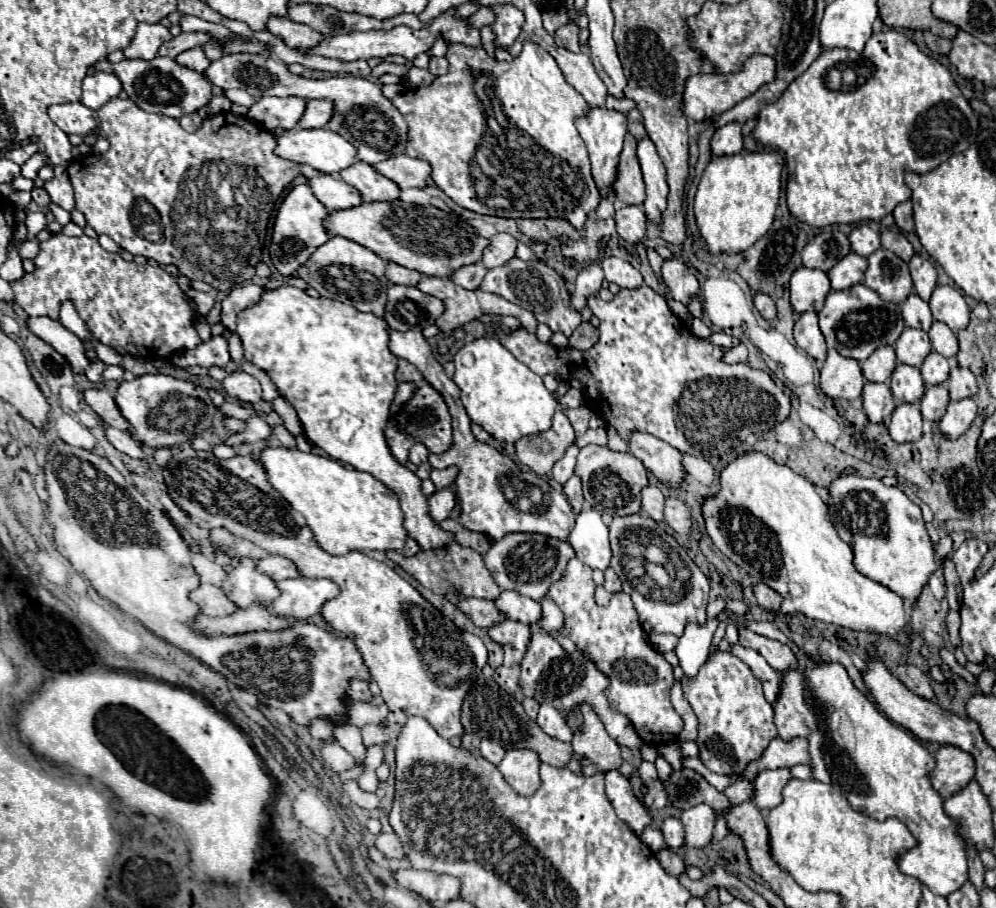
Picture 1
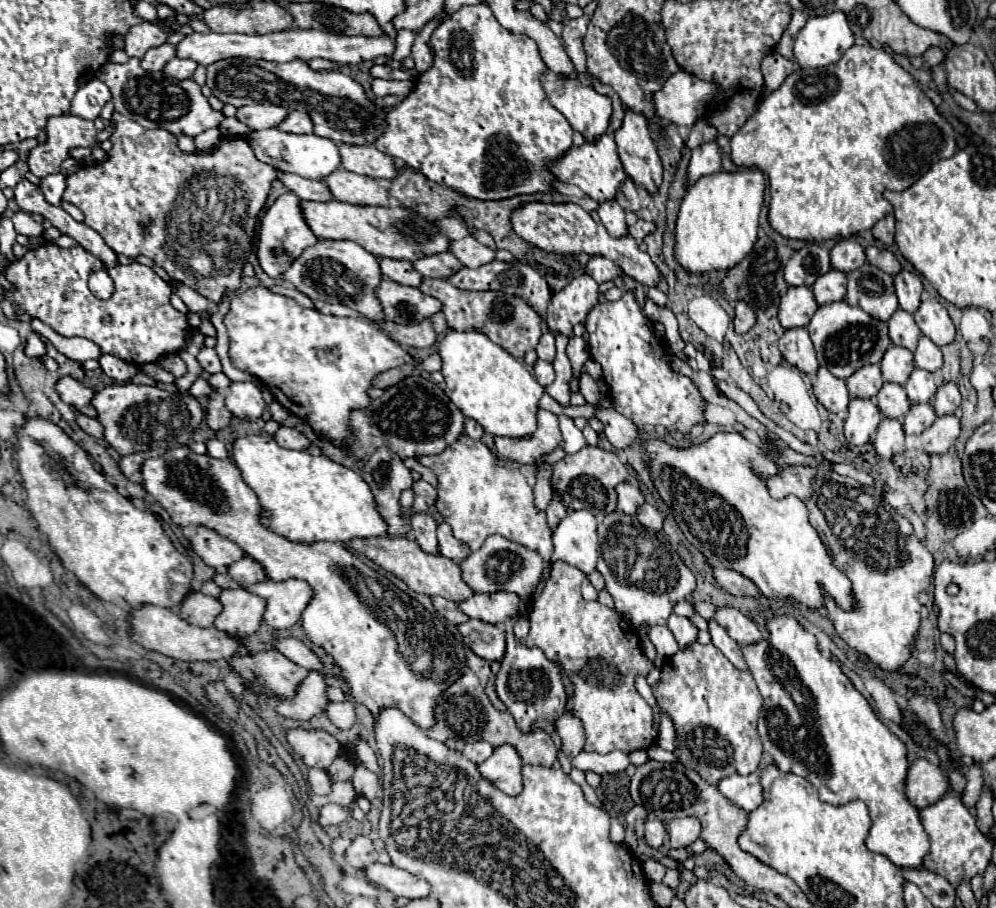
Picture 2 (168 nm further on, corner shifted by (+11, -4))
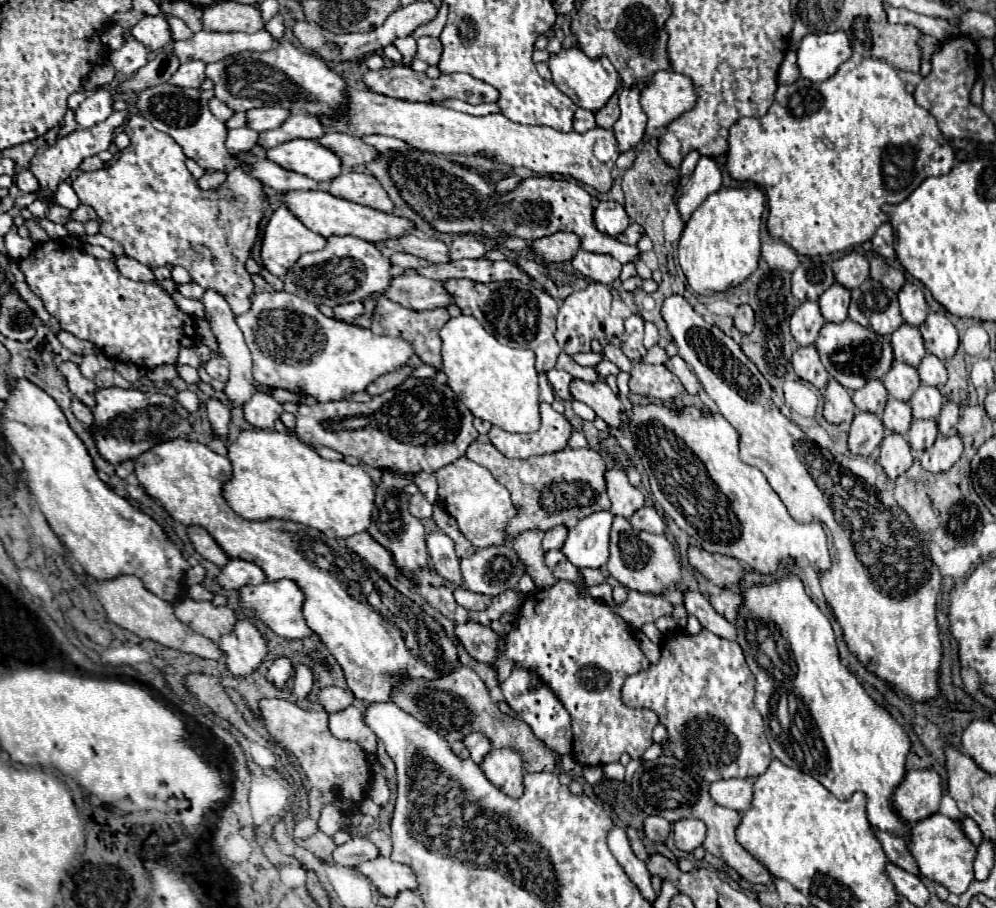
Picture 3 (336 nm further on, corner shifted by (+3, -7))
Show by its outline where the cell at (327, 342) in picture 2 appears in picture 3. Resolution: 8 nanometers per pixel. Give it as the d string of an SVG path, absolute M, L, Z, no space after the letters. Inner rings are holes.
M270 291L252 295L252 307L248 313L236 317L238 327L244 333L246 345L252 353L254 361L254 381L260 385L268 385L274 389L288 389L296 395L310 395L318 403L348 399L356 391L364 391L378 377L404 367L414 349L400 337L380 337L370 329L350 325L338 319L330 319L322 315L310 299L302 299L288 291Z

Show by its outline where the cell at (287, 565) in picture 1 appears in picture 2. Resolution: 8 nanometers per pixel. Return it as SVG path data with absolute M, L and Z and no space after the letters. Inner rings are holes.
M248 556L236 560L232 566L228 566L228 576L232 580L236 580L240 586L250 586L250 584L256 584L256 582L268 580L264 568Z

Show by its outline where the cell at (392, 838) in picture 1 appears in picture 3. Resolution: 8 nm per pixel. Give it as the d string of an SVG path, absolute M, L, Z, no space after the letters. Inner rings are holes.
M352 837L348 843L336 847L334 851L334 861L346 867L358 867L360 863L376 857L378 857L378 847L366 837Z

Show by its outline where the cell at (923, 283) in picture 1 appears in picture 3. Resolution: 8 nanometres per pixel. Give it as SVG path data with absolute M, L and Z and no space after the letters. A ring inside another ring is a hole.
M904 283L904 287L898 291L898 299L900 299L900 311L906 323L918 327L920 323L924 323L926 315L928 315L928 303L924 297L924 291L914 285L914 283Z

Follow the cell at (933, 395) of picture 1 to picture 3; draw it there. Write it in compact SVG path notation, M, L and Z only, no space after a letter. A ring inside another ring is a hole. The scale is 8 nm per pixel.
M914 419L908 431L908 443L912 449L926 449L938 437L938 425L934 419Z

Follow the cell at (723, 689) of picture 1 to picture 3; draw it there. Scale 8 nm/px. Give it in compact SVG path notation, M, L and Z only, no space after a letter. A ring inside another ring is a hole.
M702 629L696 637L690 637L684 631L672 633L668 641L662 641L660 651L662 657L658 665L650 665L648 671L628 677L622 687L622 701L628 707L652 709L668 729L668 743L674 757L692 767L694 773L706 781L762 775L772 761L772 753L768 739L764 737L762 715L754 705L756 677L748 669L740 645Z

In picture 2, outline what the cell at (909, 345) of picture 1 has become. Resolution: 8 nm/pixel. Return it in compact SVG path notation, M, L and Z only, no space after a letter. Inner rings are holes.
M890 346L880 360L880 368L884 382L896 382L904 386L914 370L914 354L902 346Z

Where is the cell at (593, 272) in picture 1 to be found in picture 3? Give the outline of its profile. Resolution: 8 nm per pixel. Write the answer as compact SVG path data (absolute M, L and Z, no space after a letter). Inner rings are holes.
M590 283L586 289L568 295L556 317L558 321L556 341L562 347L562 351L566 351L568 355L588 353L592 339L620 335L624 331L622 319L610 315L610 309L612 309L612 295L610 295L610 289L602 283Z

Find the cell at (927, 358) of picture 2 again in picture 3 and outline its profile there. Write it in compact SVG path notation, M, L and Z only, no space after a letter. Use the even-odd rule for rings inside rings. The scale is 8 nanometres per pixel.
M926 353L926 357L924 357L922 363L918 365L918 373L920 373L920 381L922 381L924 385L942 387L942 385L946 383L946 379L948 379L944 361L938 359L938 357L932 355L932 353Z

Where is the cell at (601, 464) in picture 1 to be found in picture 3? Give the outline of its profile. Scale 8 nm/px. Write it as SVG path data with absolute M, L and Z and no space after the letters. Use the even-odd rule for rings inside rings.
M474 441L466 457L486 467L498 483L502 483L520 513L508 525L508 543L524 529L550 529L552 525L572 527L582 517L594 511L610 511L612 503L606 491L606 457L596 449L562 449L558 453L530 457L530 459L508 459L492 443Z

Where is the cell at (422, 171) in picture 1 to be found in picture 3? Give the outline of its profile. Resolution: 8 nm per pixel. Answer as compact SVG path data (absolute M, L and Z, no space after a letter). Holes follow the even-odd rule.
M324 133L324 137L318 139L320 145L336 153L346 167L356 167L356 165L368 165L374 159L378 159L378 151L372 149L362 141L358 135L346 135L346 133Z

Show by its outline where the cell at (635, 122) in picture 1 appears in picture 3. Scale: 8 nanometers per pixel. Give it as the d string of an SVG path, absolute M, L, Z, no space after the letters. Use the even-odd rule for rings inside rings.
M618 93L612 97L612 101L608 101L608 105L604 105L604 109L600 109L600 113L596 113L596 125L604 127L604 129L612 129L612 125L618 121L620 117L620 107L618 107Z

